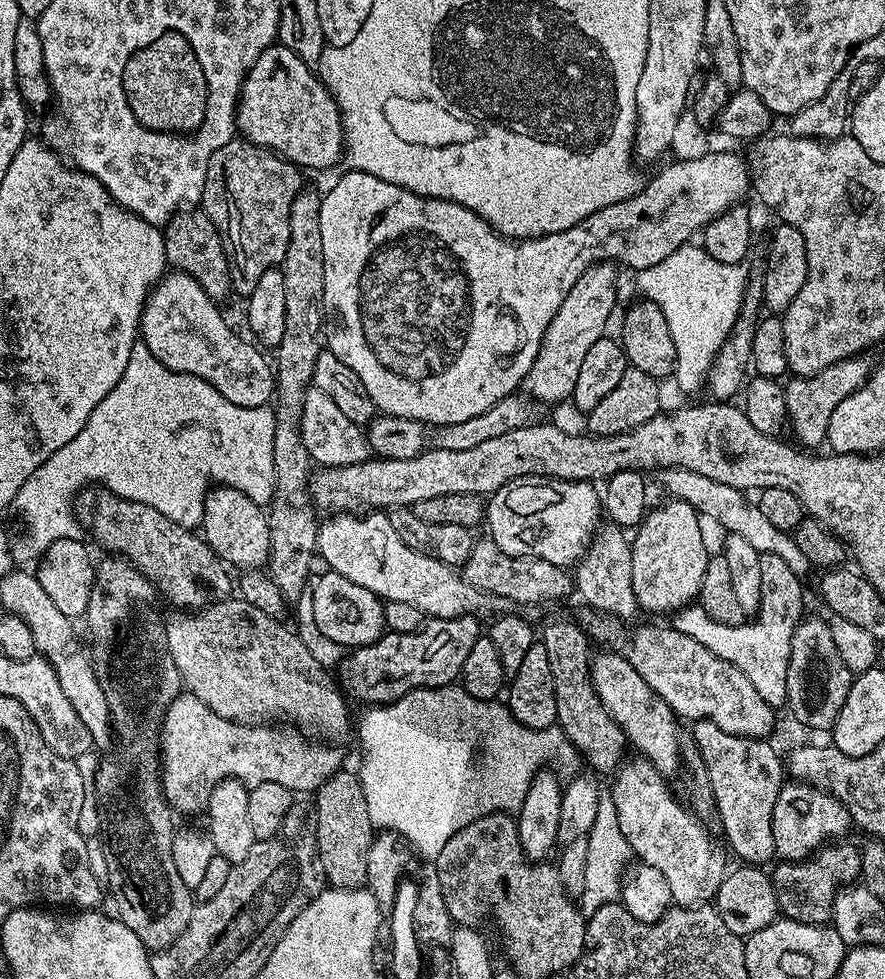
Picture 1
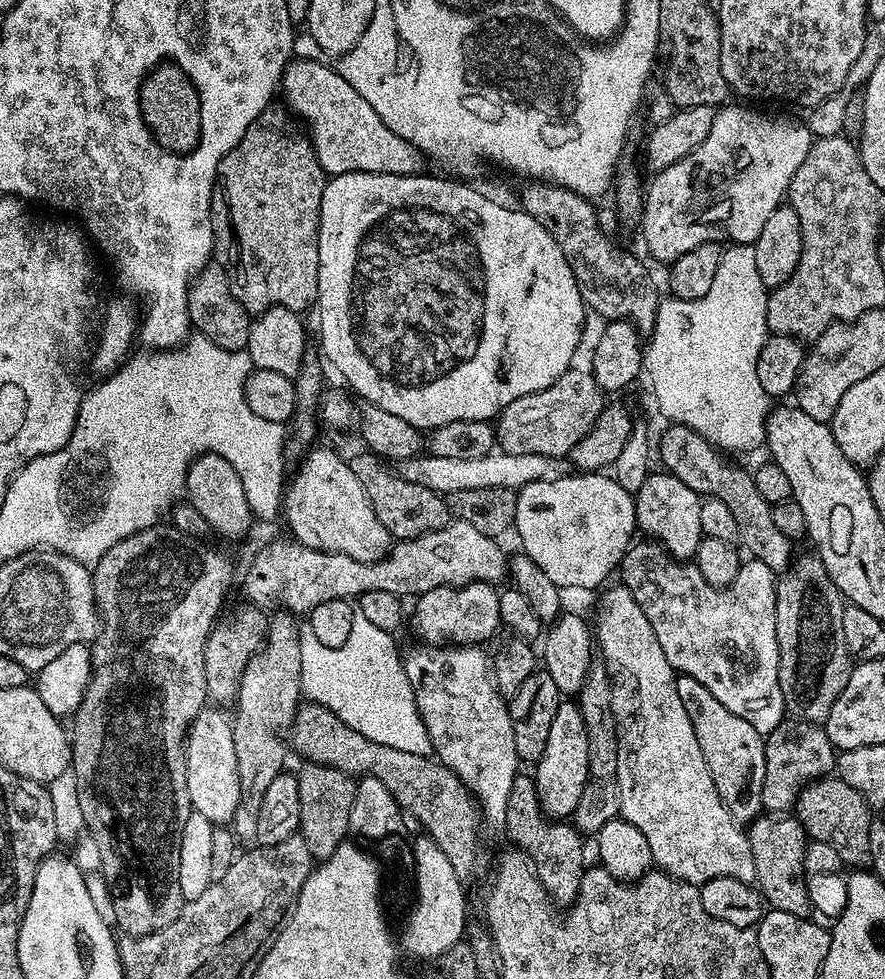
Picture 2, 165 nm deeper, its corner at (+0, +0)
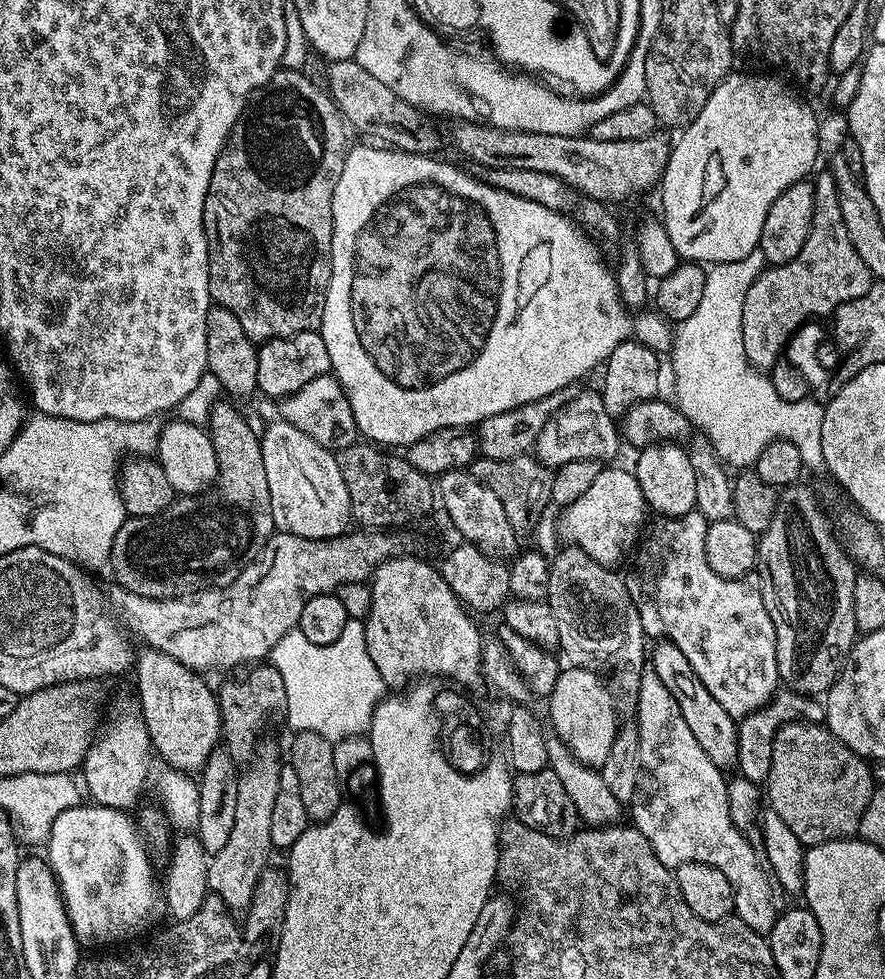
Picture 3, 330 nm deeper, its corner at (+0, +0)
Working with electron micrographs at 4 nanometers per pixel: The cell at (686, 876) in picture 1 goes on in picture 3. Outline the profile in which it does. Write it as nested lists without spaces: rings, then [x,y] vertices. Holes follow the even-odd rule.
[[[650,670],[644,671],[642,682],[638,686],[638,706],[634,719],[638,726],[640,773],[636,793],[630,801],[631,823],[648,839],[650,846],[654,846],[654,854],[658,854],[658,862],[662,862],[668,868],[675,870],[686,862],[702,862],[706,866],[714,866],[714,870],[722,870],[722,874],[726,874],[734,890],[735,919],[750,926],[752,932],[767,937],[778,915],[776,900],[772,897],[773,881],[761,857],[756,857],[756,852],[748,841],[749,837],[739,832],[730,818],[728,780],[725,773],[717,764],[710,762],[710,758],[706,758],[706,750],[698,746],[690,726],[686,726],[686,718],[682,718],[682,710],[678,710],[678,702],[670,698],[670,690],[662,686],[658,674]]]

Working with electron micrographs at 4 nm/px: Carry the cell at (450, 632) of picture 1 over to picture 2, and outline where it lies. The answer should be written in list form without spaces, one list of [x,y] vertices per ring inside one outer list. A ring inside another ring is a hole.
[[[474,582],[466,586],[438,586],[434,590],[426,590],[426,594],[415,597],[414,604],[416,609],[411,609],[410,624],[416,627],[416,632],[421,636],[423,643],[428,646],[480,646],[485,642],[491,641],[497,635],[501,627],[500,611],[498,602],[500,601],[500,592],[495,584],[483,584]]]

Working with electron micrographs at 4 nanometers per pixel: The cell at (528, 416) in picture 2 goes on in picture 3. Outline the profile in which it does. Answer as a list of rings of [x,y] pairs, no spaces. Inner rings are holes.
[[[577,391],[576,396],[565,408],[559,408],[542,426],[534,449],[534,455],[540,463],[553,470],[562,467],[566,462],[579,460],[599,460],[612,462],[622,449],[622,432],[617,421],[606,410],[604,399],[599,391]]]

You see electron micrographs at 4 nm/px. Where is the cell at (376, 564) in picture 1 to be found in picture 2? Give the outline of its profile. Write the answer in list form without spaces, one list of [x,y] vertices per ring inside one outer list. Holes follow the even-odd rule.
[[[316,446],[311,449],[299,461],[300,469],[291,473],[284,490],[284,503],[282,505],[283,519],[288,519],[288,528],[297,544],[305,544],[307,548],[313,548],[319,552],[337,552],[346,554],[358,562],[370,562],[383,560],[388,555],[394,538],[378,522],[378,514],[374,514],[374,506],[370,506],[370,498],[366,498],[366,490],[358,478],[354,478],[354,470],[350,470],[348,460],[340,457],[338,453],[331,452],[328,448]]]

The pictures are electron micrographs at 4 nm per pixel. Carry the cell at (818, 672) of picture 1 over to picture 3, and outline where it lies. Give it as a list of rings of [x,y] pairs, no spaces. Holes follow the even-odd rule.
[[[804,482],[790,484],[777,495],[774,518],[770,518],[770,526],[758,536],[755,571],[760,572],[758,587],[766,602],[770,622],[774,622],[781,685],[789,692],[823,697],[840,677],[852,645],[858,639],[854,622],[854,582],[858,565],[844,548],[834,520],[832,524],[831,518],[824,513],[815,490],[807,488]]]

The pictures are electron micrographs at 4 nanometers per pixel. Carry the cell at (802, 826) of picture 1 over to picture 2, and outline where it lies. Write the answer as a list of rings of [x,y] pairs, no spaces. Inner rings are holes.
[[[785,718],[773,732],[764,736],[764,753],[766,778],[762,781],[762,806],[768,814],[791,813],[804,786],[827,777],[835,769],[838,755],[821,725],[795,718]]]

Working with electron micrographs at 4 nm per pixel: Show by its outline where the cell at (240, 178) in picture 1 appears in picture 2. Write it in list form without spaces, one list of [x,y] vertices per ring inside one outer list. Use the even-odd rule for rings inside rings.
[[[270,106],[250,122],[246,134],[234,146],[234,150],[227,152],[216,171],[216,184],[212,187],[212,247],[215,263],[221,264],[226,270],[230,290],[234,290],[234,298],[242,302],[242,306],[249,314],[259,314],[268,308],[285,308],[291,312],[307,313],[308,307],[315,305],[318,300],[318,234],[320,233],[320,207],[322,194],[326,183],[326,173],[316,157],[312,145],[312,137],[297,121],[287,107]]]

